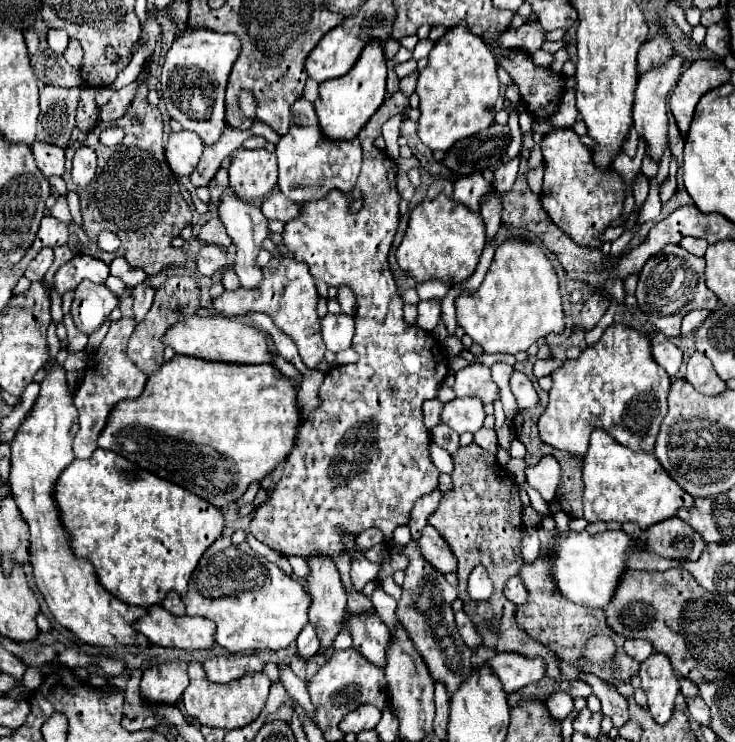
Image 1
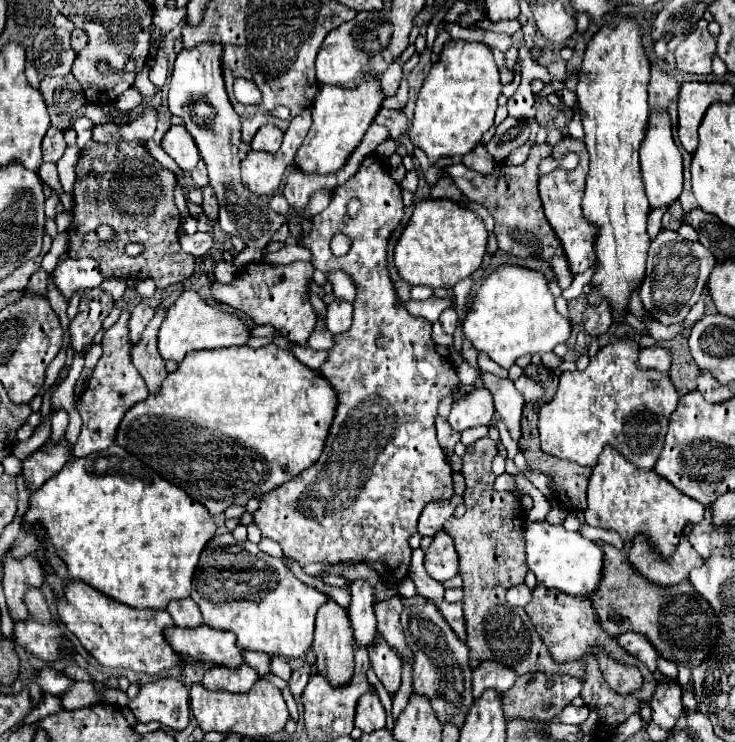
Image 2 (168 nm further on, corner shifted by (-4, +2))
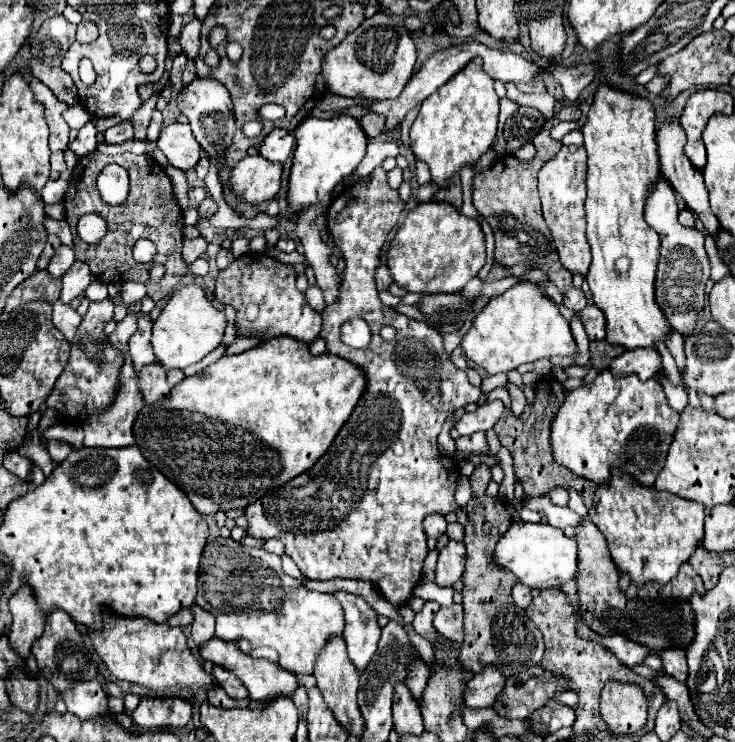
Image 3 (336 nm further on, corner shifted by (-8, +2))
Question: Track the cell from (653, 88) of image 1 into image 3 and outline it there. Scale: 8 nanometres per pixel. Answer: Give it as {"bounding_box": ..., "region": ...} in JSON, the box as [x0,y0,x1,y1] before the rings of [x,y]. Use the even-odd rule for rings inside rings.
{"bounding_box":[645,178,709,336],"region":[[[659,178],[645,206],[645,220],[661,238],[661,258],[655,280],[655,296],[671,326],[681,336],[689,336],[697,326],[697,314],[705,306],[705,282],[709,280],[709,258],[703,248],[705,236],[697,228],[681,226],[677,214],[679,208],[675,202],[675,192],[667,184],[667,180]]]}

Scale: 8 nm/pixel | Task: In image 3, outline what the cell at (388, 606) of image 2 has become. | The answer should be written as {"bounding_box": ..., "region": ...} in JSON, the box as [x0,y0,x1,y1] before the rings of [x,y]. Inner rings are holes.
{"bounding_box":[407,660,429,702],"region":[[[415,660],[409,668],[409,678],[407,678],[407,688],[409,692],[413,694],[413,698],[417,702],[421,702],[421,694],[425,690],[425,684],[427,684],[427,678],[429,678],[429,668],[427,664],[421,660]]]}

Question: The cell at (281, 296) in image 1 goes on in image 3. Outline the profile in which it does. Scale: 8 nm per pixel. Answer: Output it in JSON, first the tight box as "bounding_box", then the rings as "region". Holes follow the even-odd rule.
{"bounding_box":[215,254,321,344],"region":[[[243,254],[221,270],[217,276],[215,298],[237,310],[235,330],[239,336],[259,334],[263,340],[271,340],[287,334],[311,344],[321,332],[321,316],[307,304],[303,292],[297,290],[295,270],[267,254]]]}

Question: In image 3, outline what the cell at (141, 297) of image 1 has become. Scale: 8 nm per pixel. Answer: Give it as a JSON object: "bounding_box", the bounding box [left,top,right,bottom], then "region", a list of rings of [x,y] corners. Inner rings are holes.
{"bounding_box":[129,316,157,374],"region":[[[147,316],[139,318],[137,332],[129,338],[129,356],[135,364],[135,372],[139,374],[145,366],[157,364],[153,348],[151,348],[151,320]]]}

